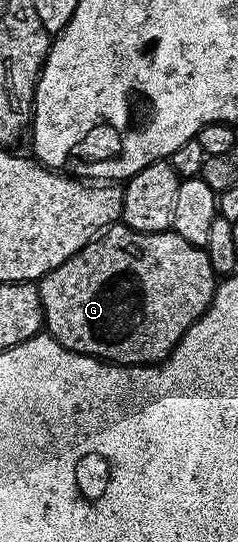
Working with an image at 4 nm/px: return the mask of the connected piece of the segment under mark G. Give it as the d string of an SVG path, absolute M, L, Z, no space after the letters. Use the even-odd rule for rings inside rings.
M124 223L111 224L109 228L102 229L93 240L89 240L79 252L72 254L72 258L65 260L56 270L37 281L40 302L42 303L42 319L45 331L60 346L64 346L73 352L79 352L85 356L97 356L112 364L123 366L141 366L143 364L161 364L163 360L170 357L180 338L200 319L206 312L206 307L212 302L214 289L216 287L216 274L212 270L212 262L208 258L205 248L192 246L192 242L184 242L180 234L172 230L165 232L141 232L132 230Z

